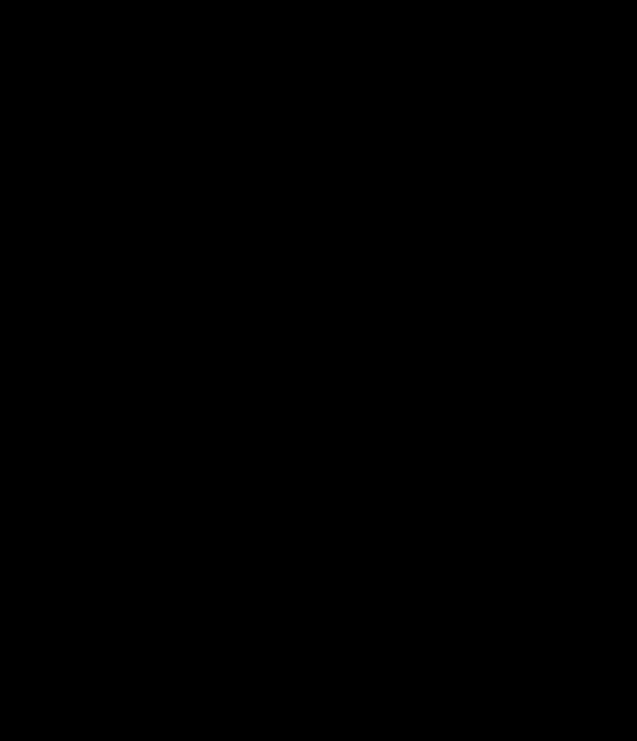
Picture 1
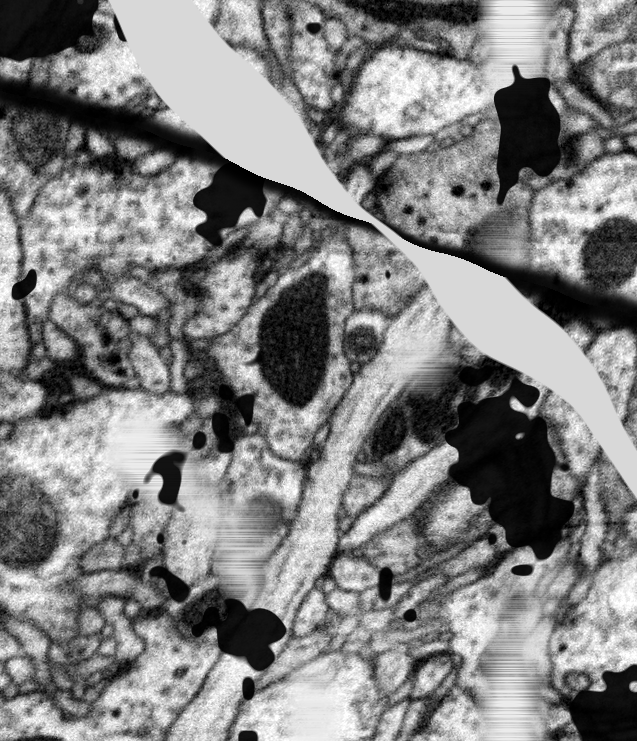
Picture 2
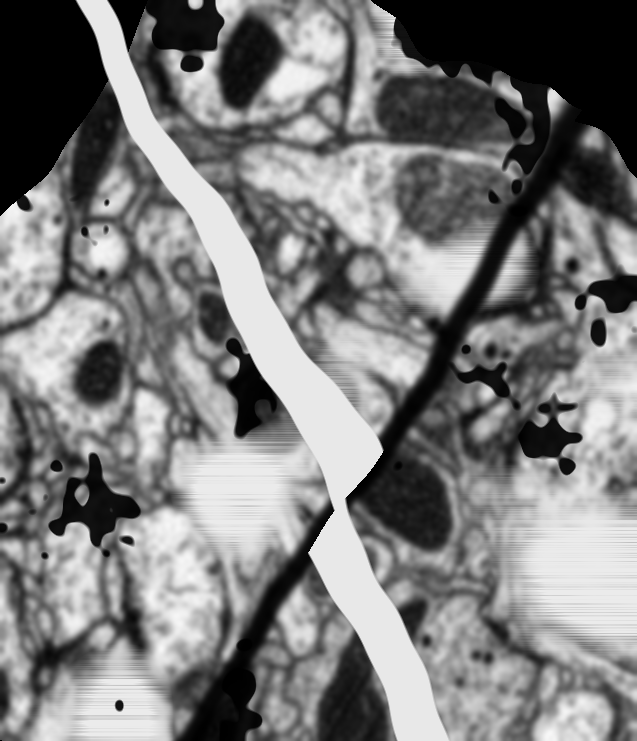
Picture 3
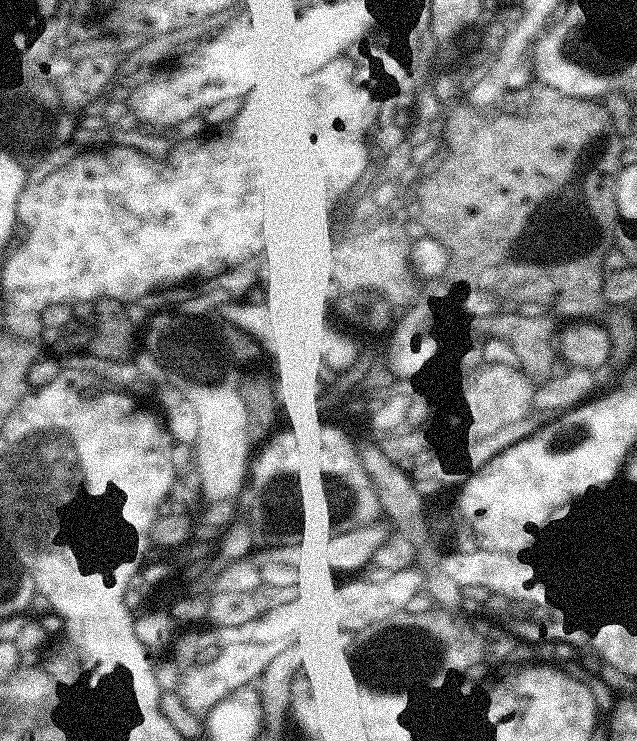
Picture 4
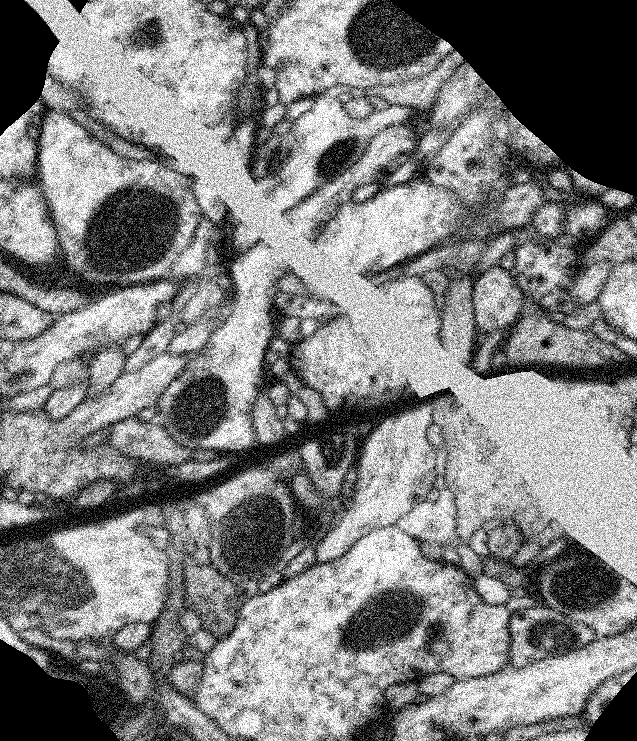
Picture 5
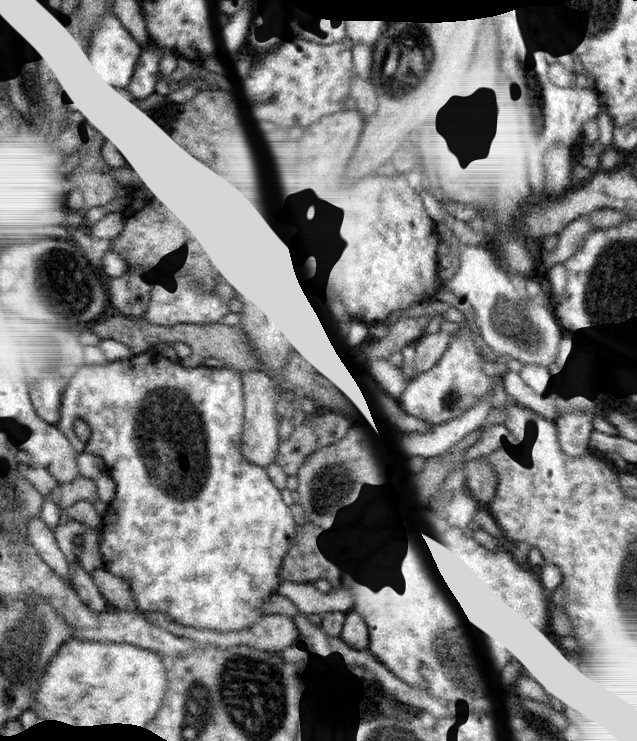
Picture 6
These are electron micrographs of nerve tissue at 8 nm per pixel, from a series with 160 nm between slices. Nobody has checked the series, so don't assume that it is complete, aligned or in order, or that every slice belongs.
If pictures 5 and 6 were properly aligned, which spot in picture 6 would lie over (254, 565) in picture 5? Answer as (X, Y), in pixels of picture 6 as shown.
(316, 504)

